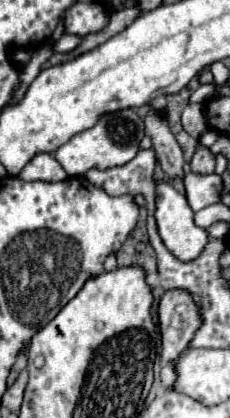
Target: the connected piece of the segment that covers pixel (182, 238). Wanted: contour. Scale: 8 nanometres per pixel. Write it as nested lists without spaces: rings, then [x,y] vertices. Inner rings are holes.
[[[157,181],[157,185],[155,185],[155,221],[157,221],[159,237],[163,239],[163,245],[177,259],[183,259],[183,261],[195,259],[199,255],[199,251],[203,251],[203,243],[207,243],[207,239],[209,239],[207,231],[193,223],[193,211],[187,205],[185,195],[179,193],[167,181]]]

